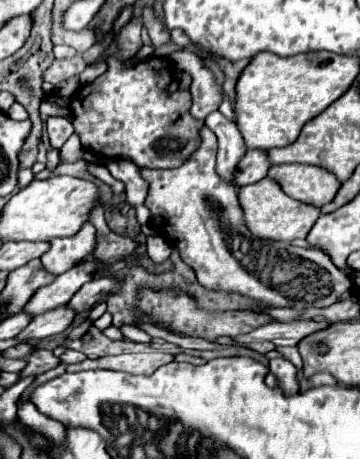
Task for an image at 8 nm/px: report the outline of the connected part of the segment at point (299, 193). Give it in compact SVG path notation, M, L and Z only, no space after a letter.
M273 165L267 177L277 181L289 197L317 209L333 201L341 185L333 173L313 165Z

